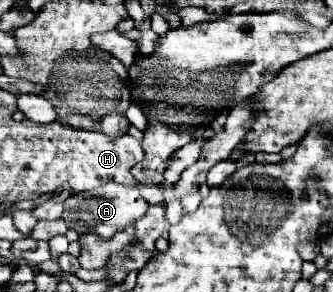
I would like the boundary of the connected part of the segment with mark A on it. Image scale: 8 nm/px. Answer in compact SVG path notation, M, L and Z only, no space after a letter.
M106 184L100 186L98 190L92 192L76 192L72 194L66 202L64 202L64 222L68 228L76 230L78 234L98 234L98 236L106 236L112 238L116 232L122 232L126 226L134 224L136 220L140 220L146 212L148 212L150 204L140 196L140 190L136 184L132 186L122 186L122 184Z

